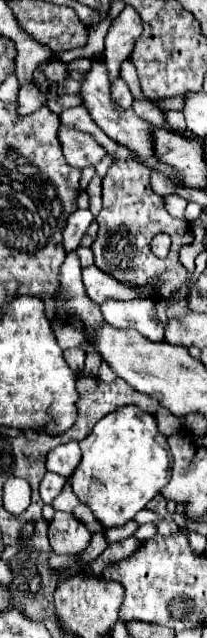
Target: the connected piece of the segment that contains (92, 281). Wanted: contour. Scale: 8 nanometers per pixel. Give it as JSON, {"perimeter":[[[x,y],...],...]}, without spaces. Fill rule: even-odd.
{"perimeter":[[[96,265],[82,269],[82,281],[88,297],[98,305],[110,299],[128,301],[136,297],[154,297],[154,293],[158,293],[158,285],[146,285],[146,289],[134,289],[134,285],[122,285],[122,281],[114,281],[114,277],[102,273]]]}

